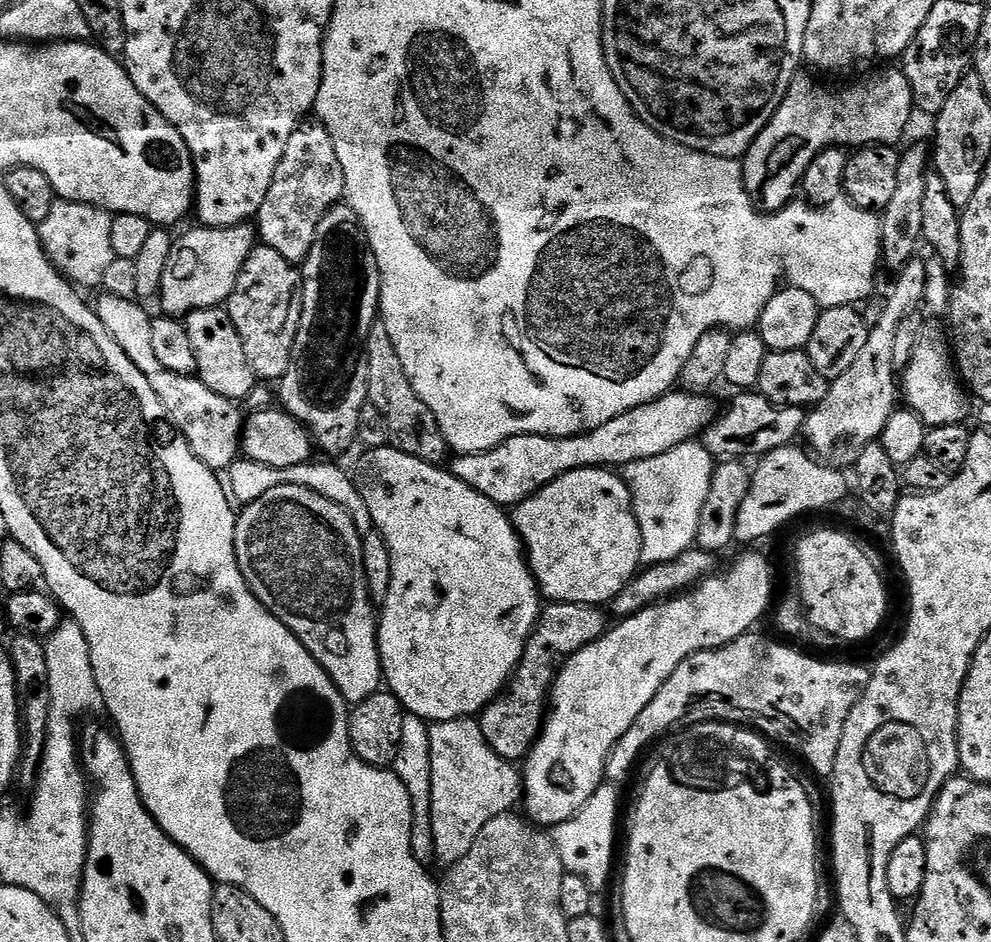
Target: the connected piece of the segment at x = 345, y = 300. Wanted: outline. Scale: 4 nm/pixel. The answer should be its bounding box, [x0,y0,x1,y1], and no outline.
[278,203,380,458]

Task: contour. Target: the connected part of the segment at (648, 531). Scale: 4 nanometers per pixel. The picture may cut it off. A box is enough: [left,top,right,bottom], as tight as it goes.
[623,450,714,565]

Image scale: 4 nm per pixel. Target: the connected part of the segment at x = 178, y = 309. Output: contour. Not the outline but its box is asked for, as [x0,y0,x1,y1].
[158,223,258,318]

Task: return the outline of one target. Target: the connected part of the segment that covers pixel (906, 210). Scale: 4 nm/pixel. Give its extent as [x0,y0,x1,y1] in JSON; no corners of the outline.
[880,144,930,270]

